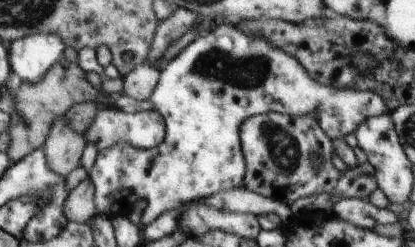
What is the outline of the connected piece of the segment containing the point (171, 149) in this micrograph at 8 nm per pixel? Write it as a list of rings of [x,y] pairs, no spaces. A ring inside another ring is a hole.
[[[235,22],[221,24],[210,32],[198,35],[173,60],[160,67],[157,84],[146,101],[136,101],[125,94],[119,94],[115,106],[124,113],[155,110],[164,122],[164,139],[161,144],[150,149],[138,149],[119,142],[111,146],[111,150],[98,150],[87,175],[94,186],[93,200],[98,214],[105,214],[109,218],[127,217],[127,208],[135,200],[145,200],[146,207],[140,215],[143,226],[151,224],[162,212],[175,210],[181,204],[242,186],[246,166],[240,147],[239,125],[247,117],[265,113],[285,113],[294,117],[315,114],[317,124],[332,141],[354,133],[367,118],[389,114],[376,92],[319,84],[306,73],[305,67],[294,56],[277,50],[266,39],[248,35]]]

